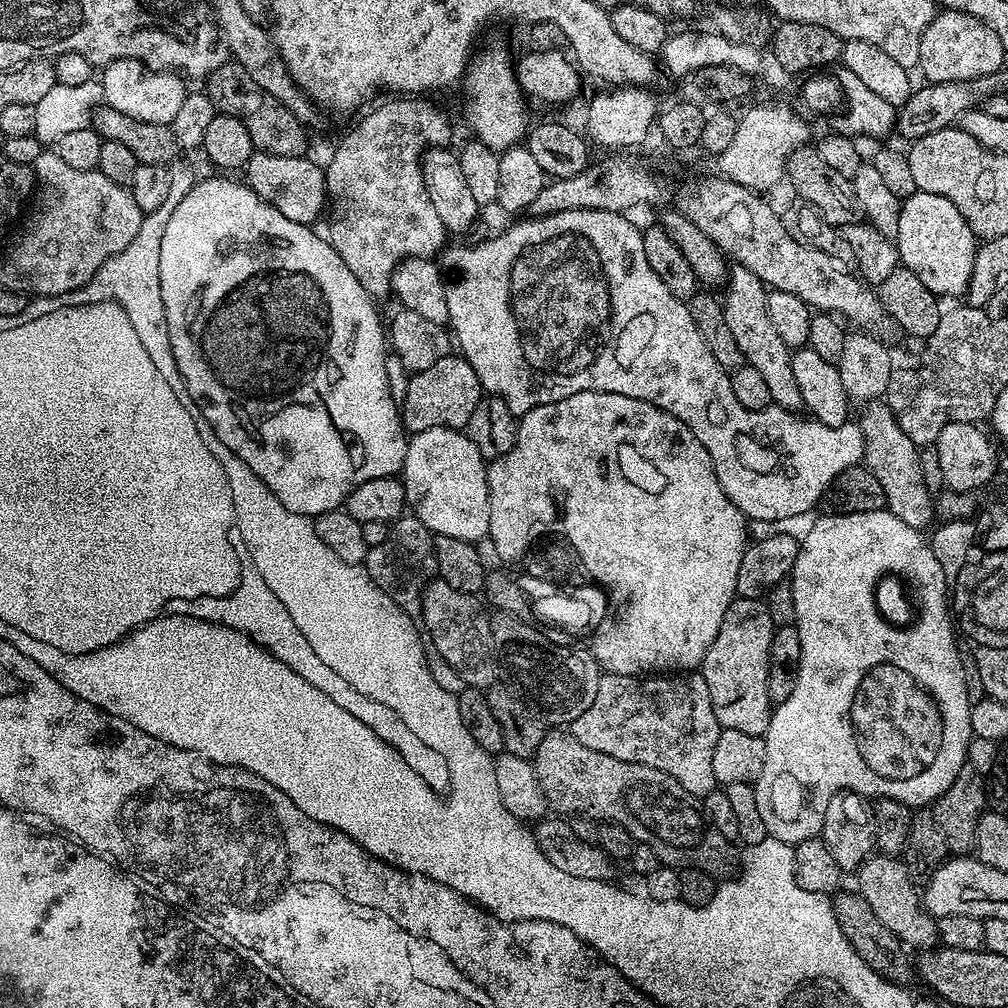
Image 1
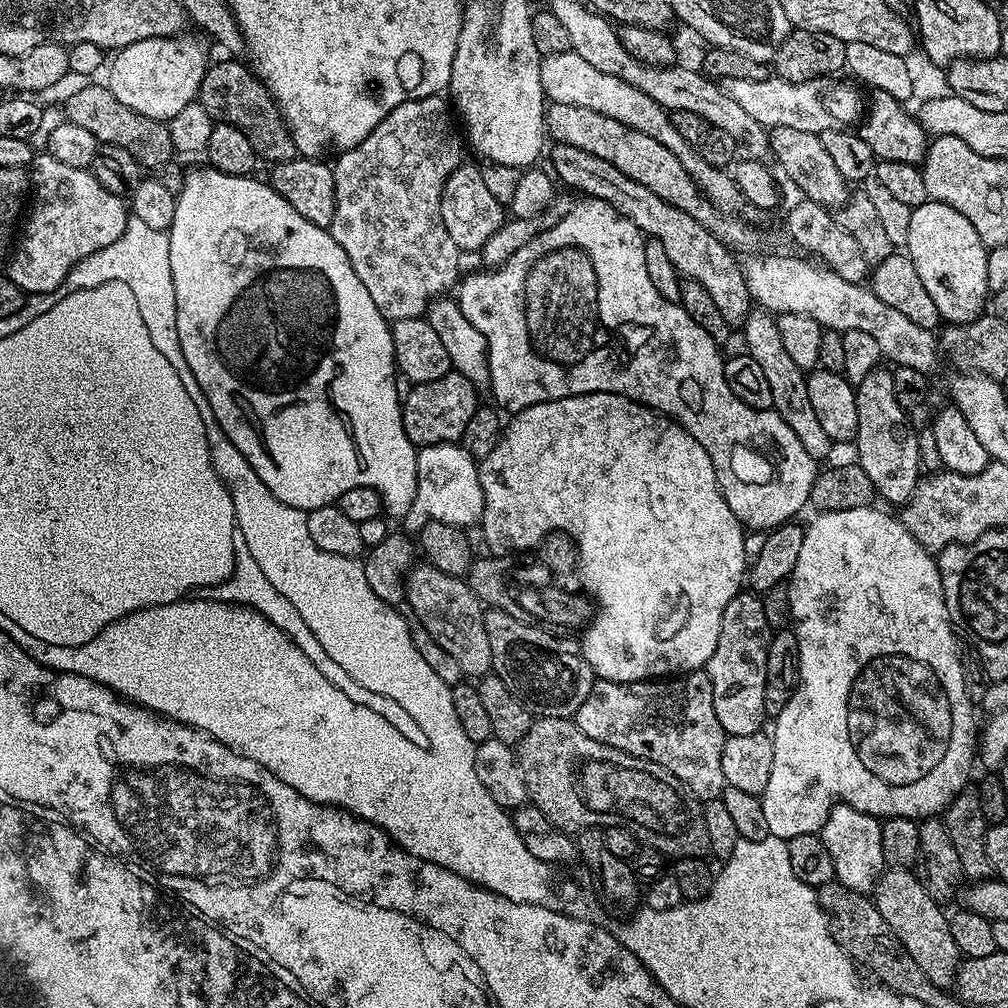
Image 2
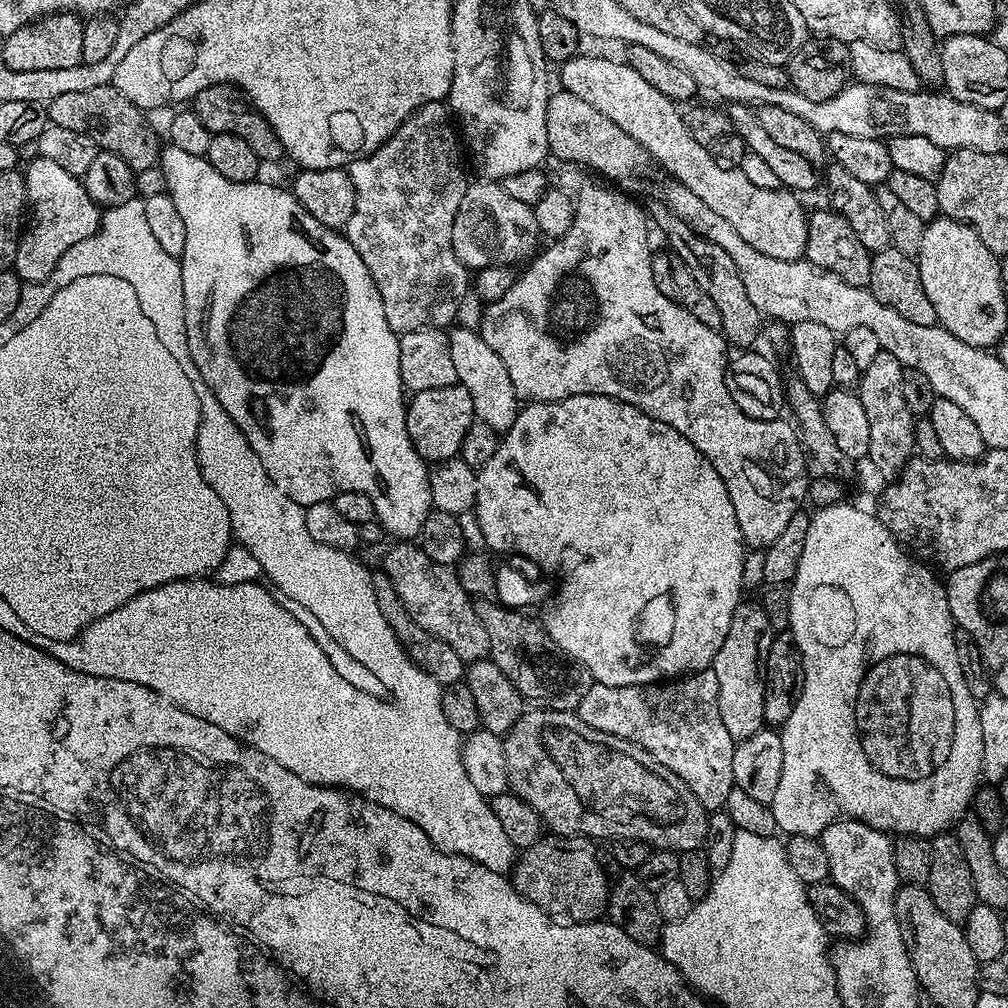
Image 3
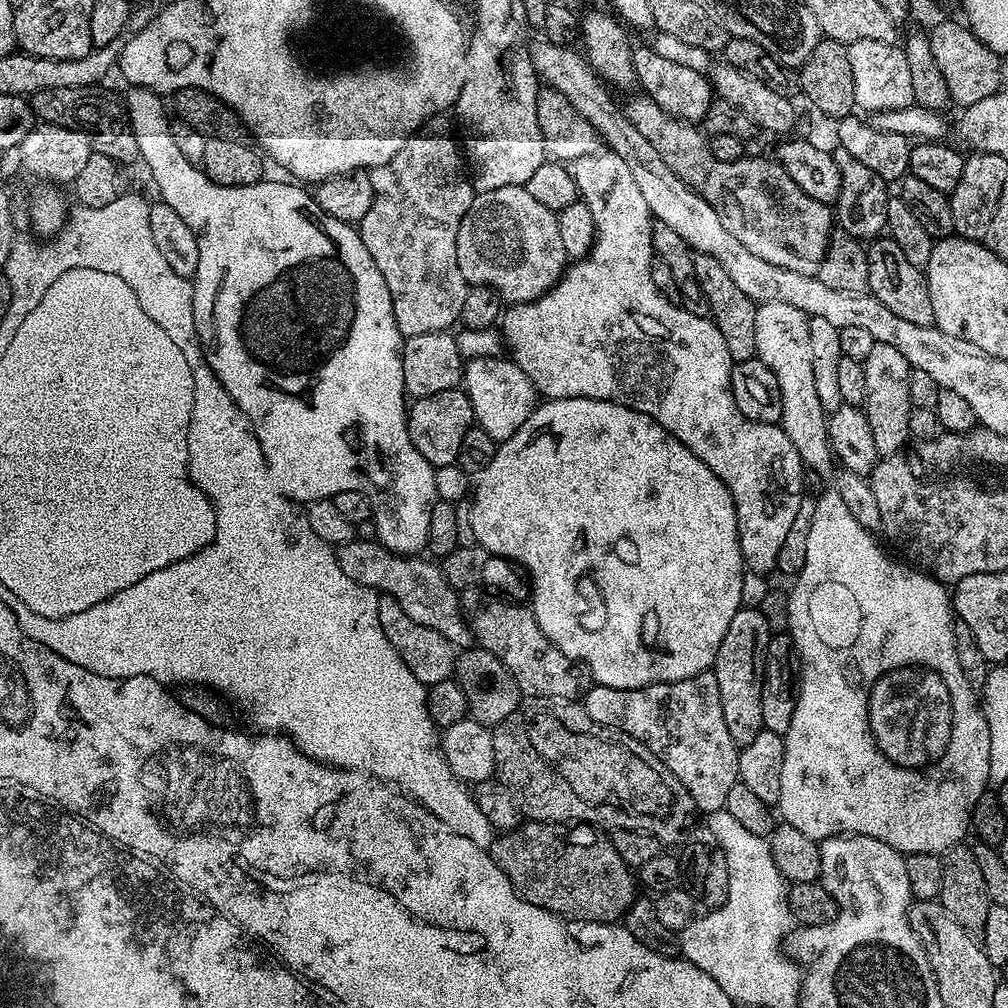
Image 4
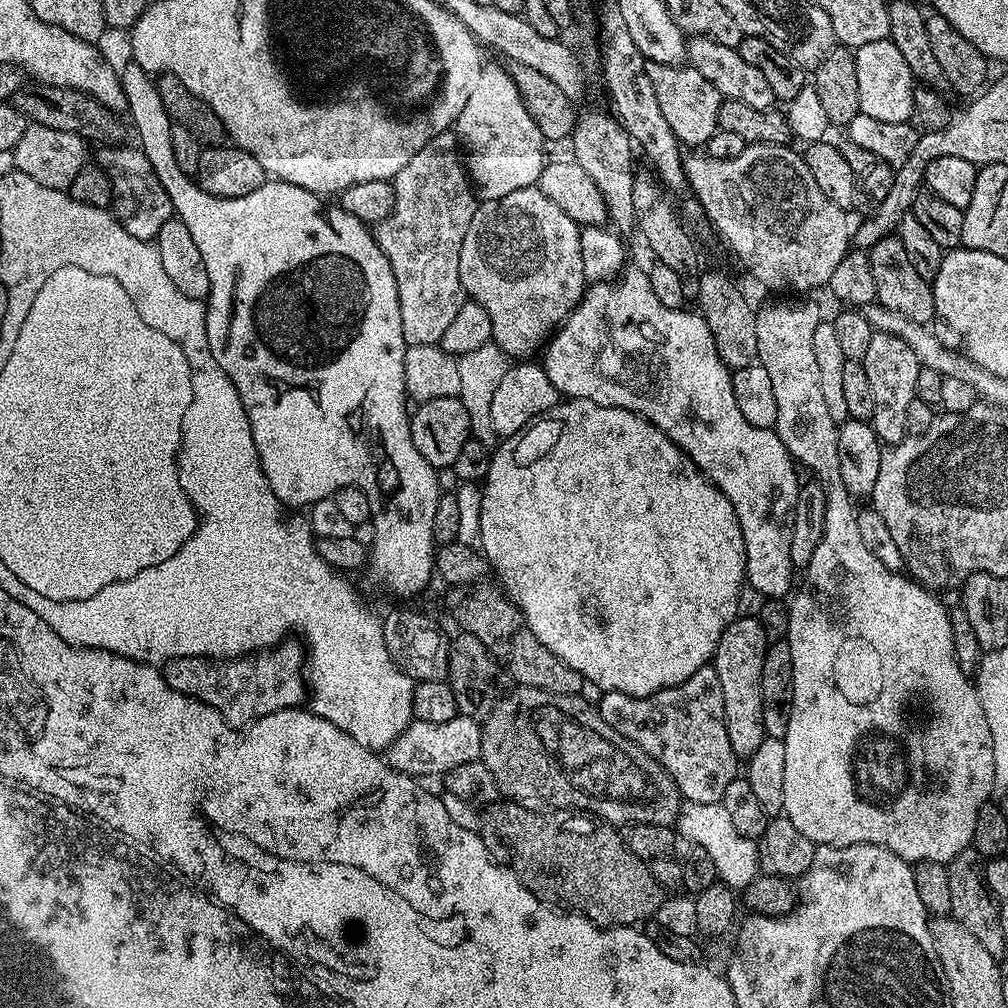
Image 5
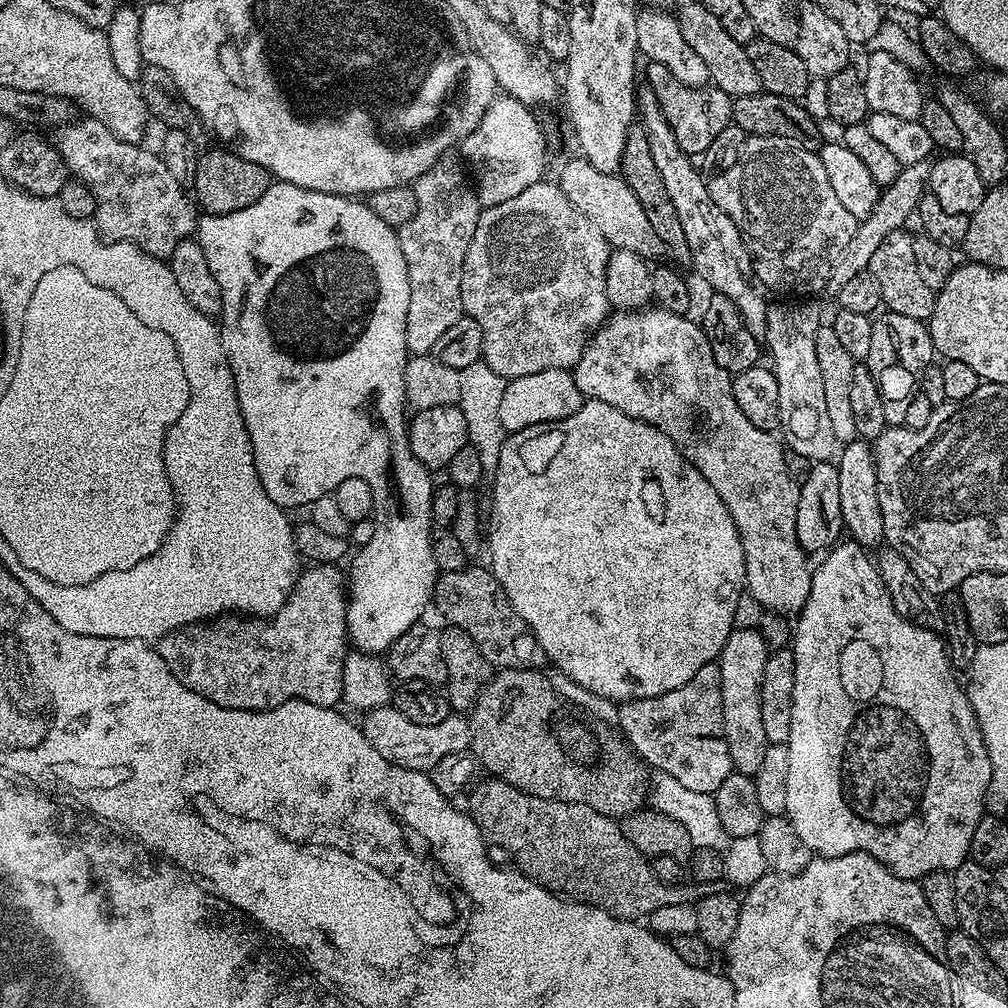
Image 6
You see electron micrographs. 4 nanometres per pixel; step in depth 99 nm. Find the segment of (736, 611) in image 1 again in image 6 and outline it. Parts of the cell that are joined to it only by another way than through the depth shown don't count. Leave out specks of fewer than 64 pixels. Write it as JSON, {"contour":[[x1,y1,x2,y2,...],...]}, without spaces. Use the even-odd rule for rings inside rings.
{"contour":[[733,627,718,657,722,674,722,718,726,746,730,746,733,769,751,777,758,774,769,745,766,729,762,727,762,670,769,655,768,643,762,638,759,627]]}

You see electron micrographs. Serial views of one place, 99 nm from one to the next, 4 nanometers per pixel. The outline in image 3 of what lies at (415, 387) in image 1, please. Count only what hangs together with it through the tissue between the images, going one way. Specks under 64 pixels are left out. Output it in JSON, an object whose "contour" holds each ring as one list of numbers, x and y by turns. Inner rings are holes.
{"contour":[[458,382,435,390,411,393,404,413,406,434,410,434,414,450,418,450,418,454,426,462,457,459,460,455,462,438,466,438,466,430,470,430,470,426,477,423,474,402,469,392]]}

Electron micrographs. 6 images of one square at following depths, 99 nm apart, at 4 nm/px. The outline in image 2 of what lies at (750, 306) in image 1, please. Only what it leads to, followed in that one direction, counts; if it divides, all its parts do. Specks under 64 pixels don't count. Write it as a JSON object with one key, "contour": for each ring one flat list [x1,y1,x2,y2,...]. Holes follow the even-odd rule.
{"contour":[[756,306,751,309,748,317,744,319,742,325,744,331,744,344,747,355,758,362,758,367,762,369,762,374,766,378,766,383,770,386,770,398,772,399,771,409,794,430,798,437,798,442,806,446,806,454,810,454,812,459,820,462,831,448,834,448,834,441,822,430,818,423,818,418,814,415,814,406,810,402,808,393,808,377,805,369,790,359,790,353,786,351,786,345,782,342,782,334,778,334,776,316,773,313,765,312,763,308]]}

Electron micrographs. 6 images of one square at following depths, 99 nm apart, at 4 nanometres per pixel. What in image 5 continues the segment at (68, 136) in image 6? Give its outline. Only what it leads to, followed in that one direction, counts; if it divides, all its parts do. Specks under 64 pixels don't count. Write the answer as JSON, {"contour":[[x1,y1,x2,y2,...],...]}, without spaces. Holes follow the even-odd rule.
{"contour":[[104,146,99,149,98,163,112,183,110,211,121,226,134,234,134,238,155,241,165,222,173,219,174,209,166,190,162,190,162,182,158,182,154,175,154,166,150,166,146,154,136,146,124,147]]}

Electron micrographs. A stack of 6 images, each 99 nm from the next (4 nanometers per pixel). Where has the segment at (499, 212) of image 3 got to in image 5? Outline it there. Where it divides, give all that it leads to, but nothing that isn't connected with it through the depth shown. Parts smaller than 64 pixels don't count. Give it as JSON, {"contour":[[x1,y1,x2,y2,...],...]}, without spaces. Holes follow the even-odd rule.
{"contour":[[538,186,514,190,514,194,506,194,506,198,497,200,485,200,477,203,474,218,470,218,470,226,462,238,462,250,458,254,458,274,462,278,462,286,467,299,478,302,486,314,490,314,490,326,492,327,492,340,509,358,532,358,541,351,542,341,551,337,552,333,568,319,568,316,578,307,580,300,586,291,586,277,584,274,584,262,582,260,582,242,580,241,581,225,574,223,566,214,566,210,554,206,546,194]]}

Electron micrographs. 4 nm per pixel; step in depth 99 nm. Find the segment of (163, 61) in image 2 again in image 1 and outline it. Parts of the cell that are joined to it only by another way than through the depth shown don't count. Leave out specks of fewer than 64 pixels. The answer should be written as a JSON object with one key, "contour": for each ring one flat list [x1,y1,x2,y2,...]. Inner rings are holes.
{"contour":[[115,60,103,69,104,86,103,103,114,110,122,110,122,114,129,115,130,118,138,119,140,122,162,123,171,125,174,114,182,107,182,102,186,95,185,81,174,72,153,72,152,69,144,67,138,60]]}

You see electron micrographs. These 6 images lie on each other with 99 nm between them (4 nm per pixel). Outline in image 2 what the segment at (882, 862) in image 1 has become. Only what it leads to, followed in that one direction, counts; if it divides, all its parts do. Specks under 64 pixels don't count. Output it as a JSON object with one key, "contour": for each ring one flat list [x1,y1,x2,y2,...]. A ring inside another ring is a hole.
{"contour":[[885,867,874,889,878,912,885,918,893,934,905,947,907,954,918,962,918,967,934,986,945,990,954,984,954,973,962,963,958,945,950,935,948,916,941,905,925,890,915,871,906,868]]}

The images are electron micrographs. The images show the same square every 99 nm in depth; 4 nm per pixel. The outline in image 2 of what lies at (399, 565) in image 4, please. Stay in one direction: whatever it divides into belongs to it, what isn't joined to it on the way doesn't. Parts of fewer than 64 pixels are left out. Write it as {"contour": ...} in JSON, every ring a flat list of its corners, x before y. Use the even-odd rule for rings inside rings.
{"contour":[[420,562,413,567,406,577,406,604,411,615,422,622,422,626,462,666,465,677,479,678,492,672,492,655,490,654,490,638,486,638,484,625,485,605,470,590,467,579,442,574,427,562]]}

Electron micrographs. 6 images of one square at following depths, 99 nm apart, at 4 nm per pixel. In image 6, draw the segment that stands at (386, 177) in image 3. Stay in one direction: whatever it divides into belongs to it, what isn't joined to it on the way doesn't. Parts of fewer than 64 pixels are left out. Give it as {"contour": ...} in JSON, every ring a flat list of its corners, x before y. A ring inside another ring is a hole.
{"contour":[[445,154,421,171,420,177,411,185,416,199,414,218,410,218,410,222,398,229,410,278,410,310,406,310,406,346,414,356,429,355,434,342,438,342,438,338,442,338,442,334,446,334,446,330,450,330,450,326,454,326,454,322,458,322,458,318,464,315,462,262,466,262,466,250,470,246,470,238,474,238,474,230,482,209,475,187,466,175,465,165,453,156]]}

